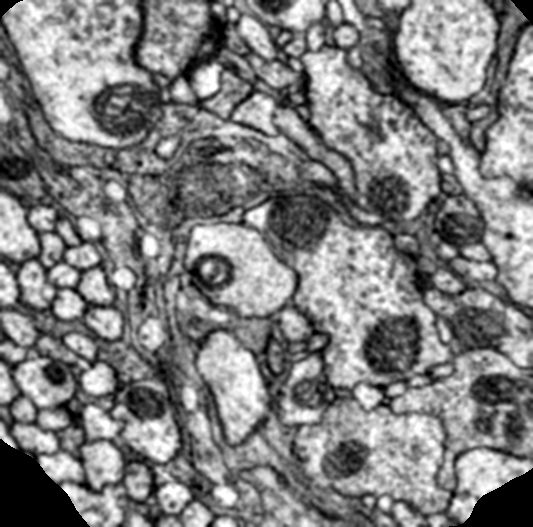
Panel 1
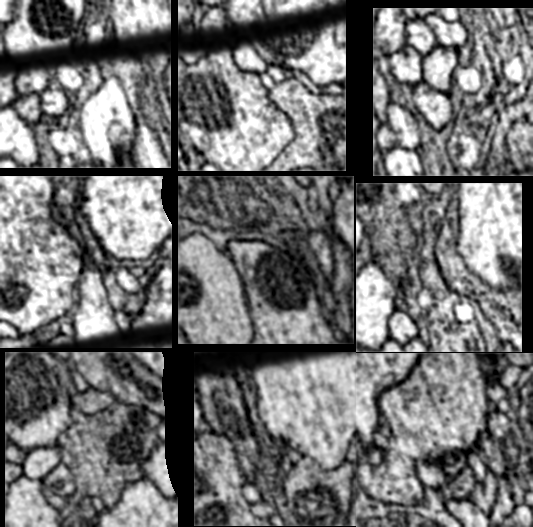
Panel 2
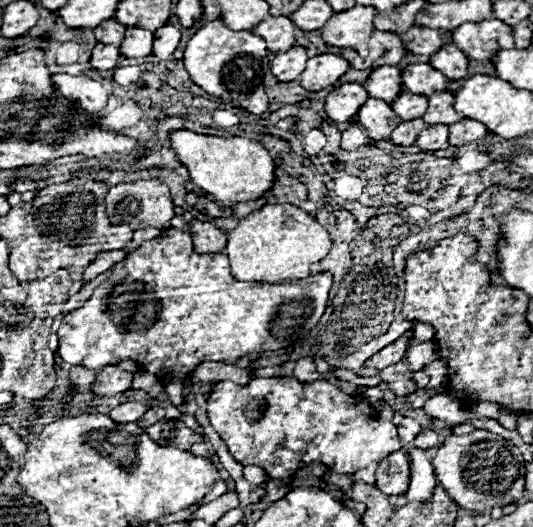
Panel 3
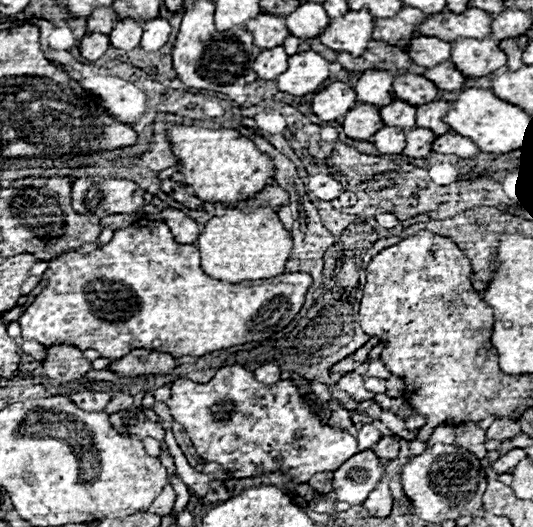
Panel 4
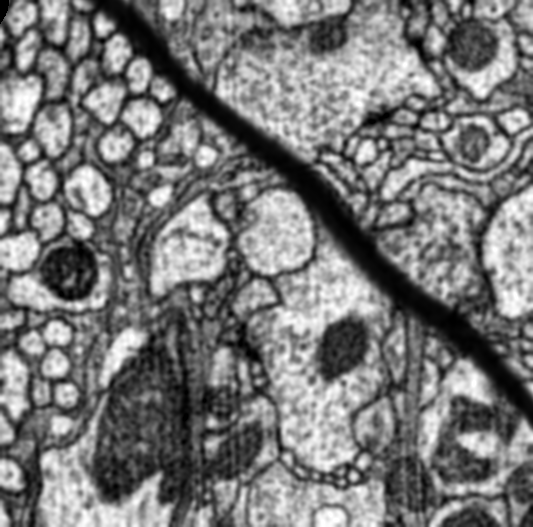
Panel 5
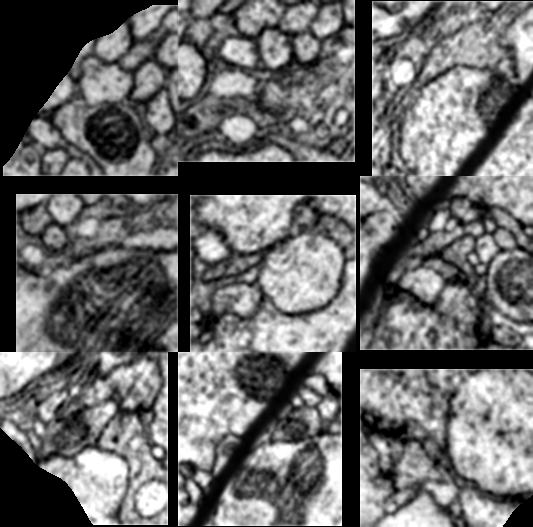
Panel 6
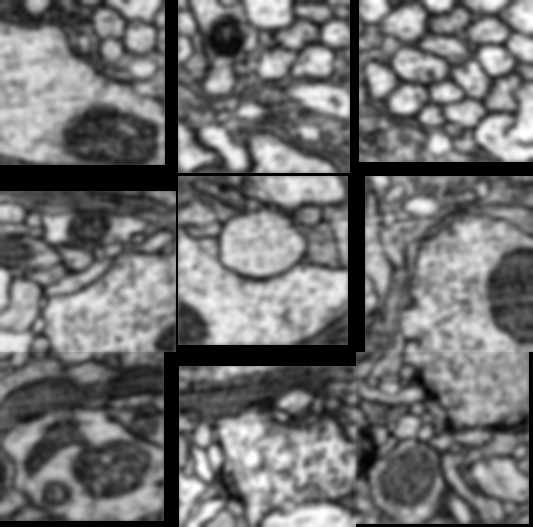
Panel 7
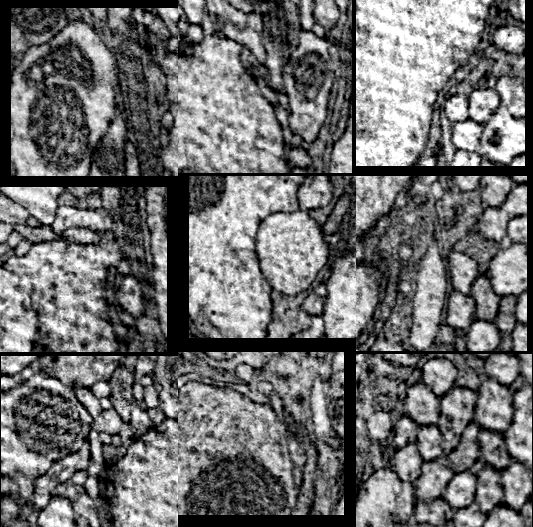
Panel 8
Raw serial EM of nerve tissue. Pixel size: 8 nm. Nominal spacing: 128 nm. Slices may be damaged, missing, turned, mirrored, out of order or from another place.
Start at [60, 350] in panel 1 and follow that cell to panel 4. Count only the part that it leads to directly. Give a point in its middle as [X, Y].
[380, 56]

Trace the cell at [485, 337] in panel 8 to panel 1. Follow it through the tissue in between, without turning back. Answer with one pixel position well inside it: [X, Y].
[55, 420]

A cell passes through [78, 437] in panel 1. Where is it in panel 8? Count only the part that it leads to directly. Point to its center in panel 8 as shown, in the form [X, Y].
[505, 319]

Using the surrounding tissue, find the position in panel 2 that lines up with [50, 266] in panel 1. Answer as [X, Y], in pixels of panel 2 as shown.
[414, 28]

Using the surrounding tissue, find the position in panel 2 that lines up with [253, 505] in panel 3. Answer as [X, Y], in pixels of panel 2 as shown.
[110, 267]

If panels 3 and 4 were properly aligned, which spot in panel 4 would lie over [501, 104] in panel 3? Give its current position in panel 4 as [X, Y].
[481, 116]

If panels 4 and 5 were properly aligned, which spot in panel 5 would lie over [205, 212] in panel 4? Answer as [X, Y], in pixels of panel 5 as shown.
[239, 274]

